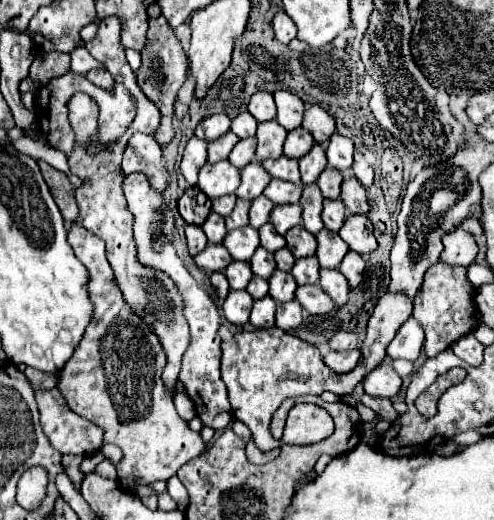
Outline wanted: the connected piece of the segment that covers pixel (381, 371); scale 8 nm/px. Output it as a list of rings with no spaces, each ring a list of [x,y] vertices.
[[[380,364],[370,374],[364,376],[364,392],[370,396],[392,398],[398,394],[400,384],[402,384],[402,380],[390,364]]]

